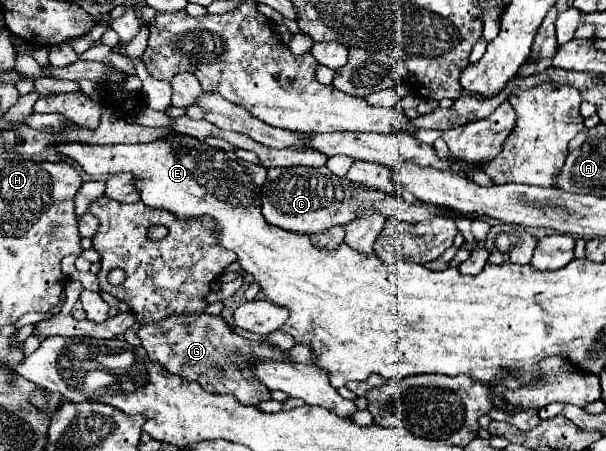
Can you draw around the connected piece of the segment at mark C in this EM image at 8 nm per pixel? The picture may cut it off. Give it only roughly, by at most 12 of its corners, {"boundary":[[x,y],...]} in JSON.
{"boundary":[[325,166],[269,168],[263,216],[315,234],[377,212],[419,222],[431,204],[355,186]]}

